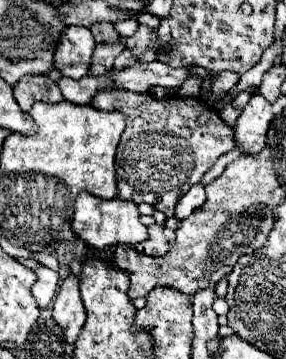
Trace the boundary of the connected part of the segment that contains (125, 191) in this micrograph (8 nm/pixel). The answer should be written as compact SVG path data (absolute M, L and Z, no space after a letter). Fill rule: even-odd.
M113 88L107 92L99 92L91 106L99 110L119 110L127 116L127 128L121 136L121 142L117 146L117 182L119 182L119 198L131 200L135 204L147 202L155 210L163 212L165 216L173 216L173 208L177 200L189 192L193 184L199 184L203 174L215 164L215 160L235 148L233 142L233 128L225 124L217 110L209 108L199 98L183 98L183 96L171 96L171 98L153 98L149 92L131 92L125 88ZM199 108L207 108L207 120L203 120L203 114L199 114Z

